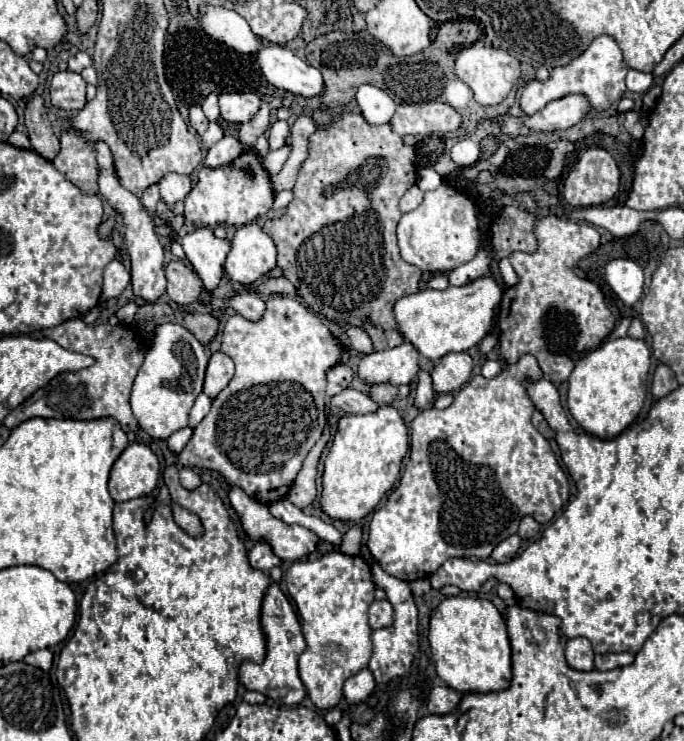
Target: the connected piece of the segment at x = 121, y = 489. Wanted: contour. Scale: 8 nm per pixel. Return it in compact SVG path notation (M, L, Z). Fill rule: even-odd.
M131 443L115 461L109 487L113 501L131 501L151 495L159 481L159 459L145 443Z

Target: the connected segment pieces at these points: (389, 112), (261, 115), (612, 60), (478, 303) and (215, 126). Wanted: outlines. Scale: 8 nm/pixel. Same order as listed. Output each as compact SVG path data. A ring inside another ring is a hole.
M361 85L357 89L357 105L363 113L363 117L373 125L387 123L395 113L395 101L381 89L373 85Z
M263 101L263 105L261 105L257 117L253 117L247 125L241 127L241 131L239 131L239 141L241 141L241 143L245 143L245 145L253 145L253 143L255 143L255 139L257 139L257 137L267 129L269 111L271 111L269 103Z
M599 35L569 65L555 67L549 73L549 79L545 79L545 81L539 81L539 79L529 81L523 87L521 101L519 103L521 103L521 109L523 109L525 115L533 115L533 113L541 111L547 103L557 101L559 97L583 95L589 101L589 109L601 113L601 111L609 109L613 103L619 103L621 101L623 93L627 91L627 87L625 87L625 75L627 75L627 71L629 71L629 65L625 63L617 41L613 37L609 37L609 35Z
M481 277L463 287L447 287L445 291L423 289L419 293L401 297L395 303L393 315L397 331L405 337L405 341L415 345L421 357L429 361L441 359L447 353L469 351L493 329L495 309L501 295L501 287L493 277Z
M209 123L209 129L201 135L201 145L203 145L203 149L209 149L211 145L215 145L223 135L225 135L225 133L223 133L223 129L221 129L219 123Z

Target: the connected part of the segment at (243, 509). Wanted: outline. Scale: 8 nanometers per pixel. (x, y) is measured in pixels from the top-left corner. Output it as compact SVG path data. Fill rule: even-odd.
M229 485L229 501L231 501L233 509L239 513L245 533L247 533L251 539L265 539L265 541L273 547L273 553L275 553L277 557L281 557L281 559L285 559L285 561L299 561L301 557L317 551L319 537L317 537L311 529L305 529L305 527L301 527L301 525L287 525L287 523L275 519L275 517L269 513L269 507L257 503L253 497L249 497L247 493L243 493L243 489L239 489L237 485Z

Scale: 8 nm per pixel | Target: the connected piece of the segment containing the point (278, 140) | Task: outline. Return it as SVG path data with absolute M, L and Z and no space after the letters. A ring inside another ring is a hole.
M275 121L269 129L269 151L275 151L275 149L281 149L287 141L287 135L289 135L289 125L287 121Z

